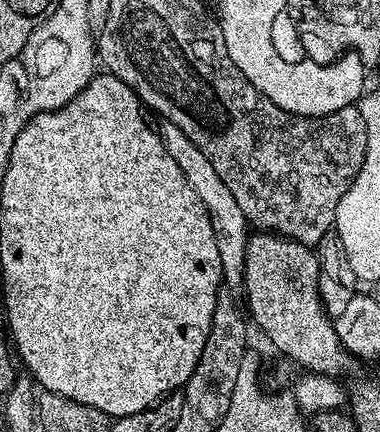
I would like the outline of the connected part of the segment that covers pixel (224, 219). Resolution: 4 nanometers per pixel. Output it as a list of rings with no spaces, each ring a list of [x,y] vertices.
[[[162,120],[159,125],[156,131],[161,136],[168,154],[172,154],[172,162],[176,162],[180,170],[184,170],[184,178],[188,178],[188,186],[196,190],[196,198],[200,198],[200,202],[204,202],[208,210],[208,218],[212,222],[212,234],[216,234],[216,250],[220,253],[220,266],[225,287],[230,290],[241,289],[246,265],[246,247],[252,235],[252,227],[250,228],[249,222],[246,221],[246,212],[242,209],[237,194],[233,192],[235,189],[226,177],[216,174],[212,162],[208,162],[200,146],[196,146],[196,142],[192,142],[192,138],[188,138],[188,134],[180,130],[180,126],[167,120]]]

